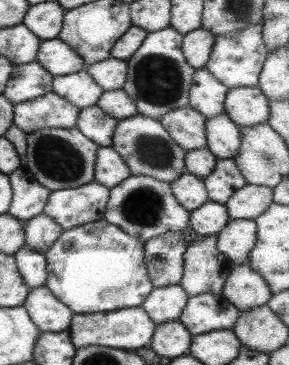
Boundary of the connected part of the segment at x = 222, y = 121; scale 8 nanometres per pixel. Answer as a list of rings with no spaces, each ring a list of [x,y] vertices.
[[[224,112],[205,121],[205,148],[216,159],[234,159],[240,145],[239,127]]]

